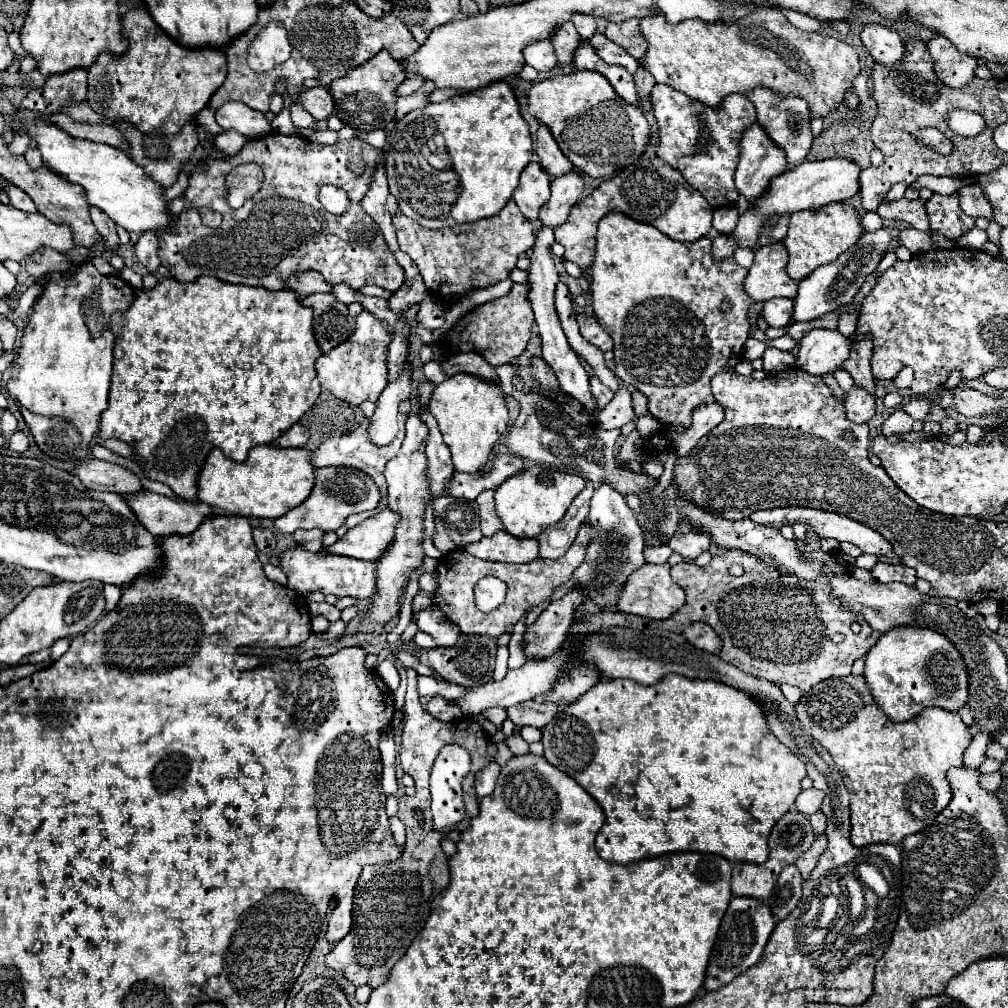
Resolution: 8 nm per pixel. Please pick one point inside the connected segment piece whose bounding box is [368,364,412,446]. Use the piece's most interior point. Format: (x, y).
(383, 428)

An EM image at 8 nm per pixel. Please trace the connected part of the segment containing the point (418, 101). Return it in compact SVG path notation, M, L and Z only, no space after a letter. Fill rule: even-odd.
M428 80L422 84L422 88L420 90L416 90L414 94L410 94L410 96L404 96L404 98L398 98L398 102L396 102L396 118L402 118L402 116L406 116L408 112L412 112L412 110L418 110L418 108L426 108L428 104L430 104L430 94L434 92L434 84L428 84Z

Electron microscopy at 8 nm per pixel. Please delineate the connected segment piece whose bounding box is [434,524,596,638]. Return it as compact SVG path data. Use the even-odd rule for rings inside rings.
M582 524L574 544L570 546L570 550L558 558L558 560L544 560L538 558L534 562L528 564L504 564L504 562L486 562L486 560L478 560L474 556L470 556L466 550L456 550L456 552L448 552L440 558L438 564L438 588L434 592L434 604L462 630L468 632L470 636L478 634L478 636L494 636L498 638L500 634L504 634L506 630L512 630L514 624L534 606L542 604L544 600L548 600L548 596L552 596L552 592L562 586L564 582L568 582L572 578L572 572L584 562L584 552L586 546L590 542L590 538L596 534L596 530L590 528L590 524ZM484 576L496 576L502 582L506 582L508 592L506 592L506 600L504 604L500 604L496 610L484 614L476 608L474 602L474 584L484 578Z

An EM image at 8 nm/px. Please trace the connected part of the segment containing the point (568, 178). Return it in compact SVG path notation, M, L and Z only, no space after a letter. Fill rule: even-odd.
M576 172L554 178L552 186L550 186L552 196L540 208L538 220L548 228L556 228L556 226L564 224L564 220L568 220L568 214L570 214L572 206L582 196L582 190L584 190L584 182Z

